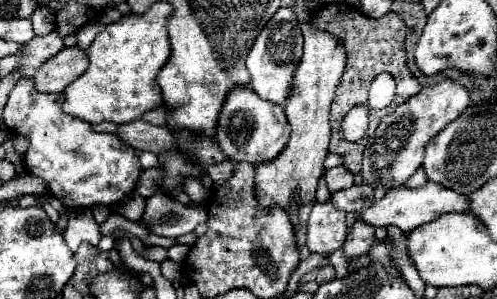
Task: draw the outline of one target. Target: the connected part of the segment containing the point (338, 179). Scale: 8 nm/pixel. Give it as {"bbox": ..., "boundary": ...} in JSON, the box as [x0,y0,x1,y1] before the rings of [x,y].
{"bbox":[324,166,354,192],"boundary":[[[342,166],[326,170],[324,180],[326,180],[326,186],[328,186],[330,192],[346,190],[346,188],[350,188],[354,184],[354,176],[350,172],[346,172],[346,168],[342,168]]]}

